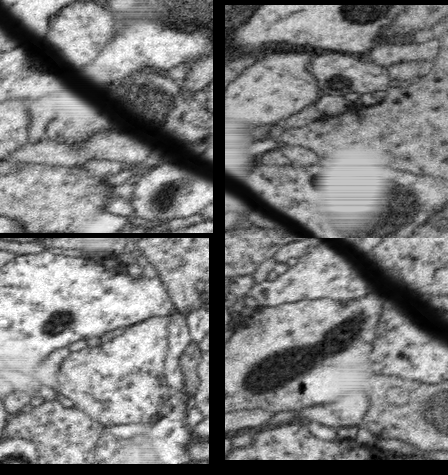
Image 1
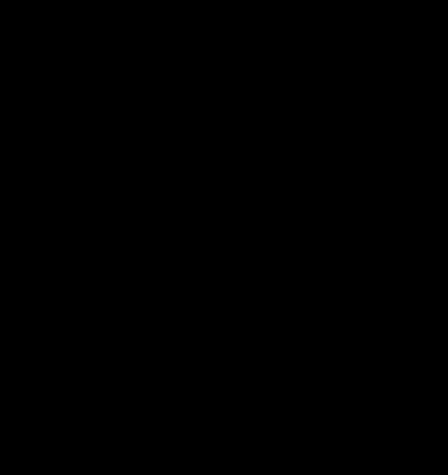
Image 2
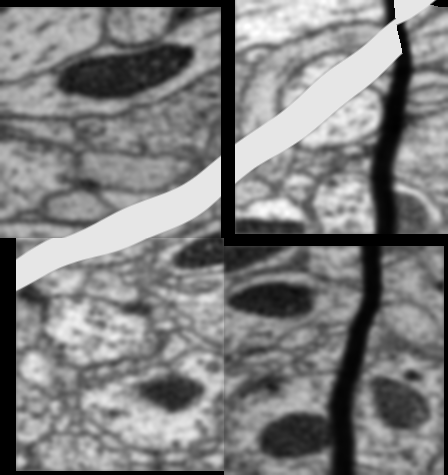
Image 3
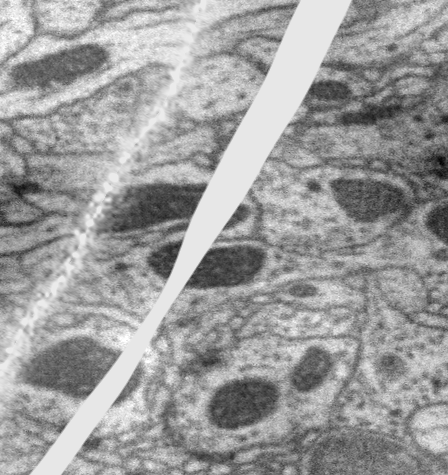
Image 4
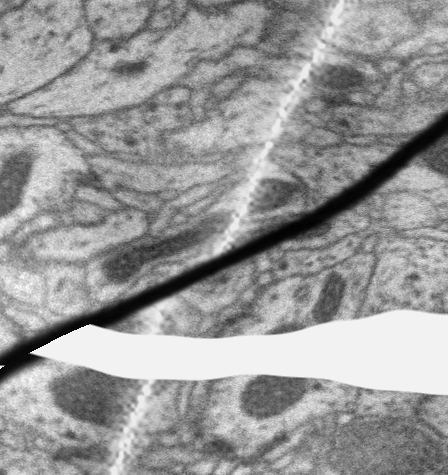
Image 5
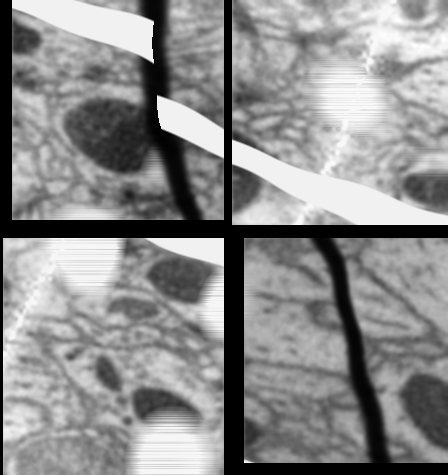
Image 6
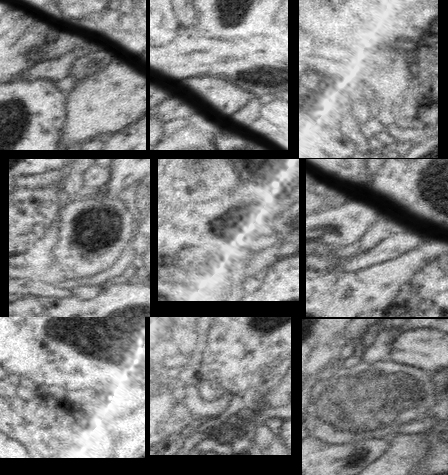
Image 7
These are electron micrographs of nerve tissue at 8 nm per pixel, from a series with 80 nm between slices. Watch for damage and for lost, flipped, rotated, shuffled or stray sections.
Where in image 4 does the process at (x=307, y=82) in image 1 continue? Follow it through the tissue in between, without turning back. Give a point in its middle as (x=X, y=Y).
(x=227, y=85)

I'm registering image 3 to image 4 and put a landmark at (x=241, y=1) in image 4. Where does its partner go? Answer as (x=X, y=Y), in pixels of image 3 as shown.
(x=343, y=9)

